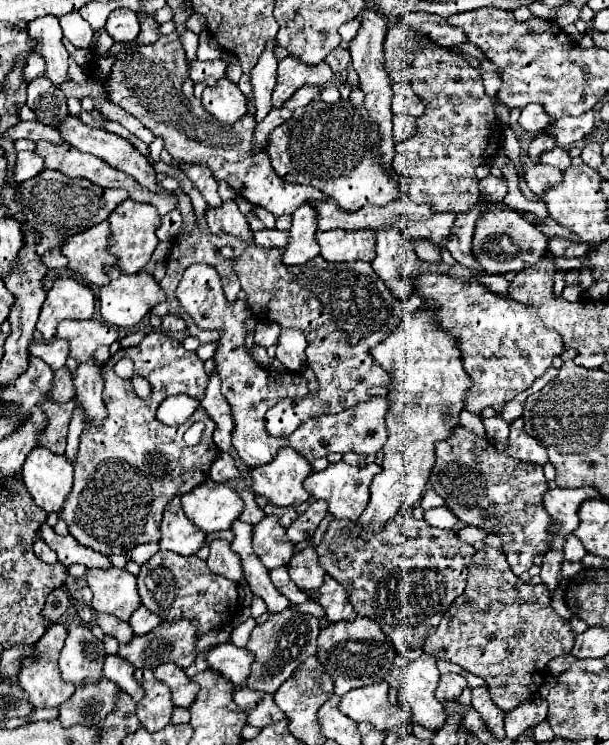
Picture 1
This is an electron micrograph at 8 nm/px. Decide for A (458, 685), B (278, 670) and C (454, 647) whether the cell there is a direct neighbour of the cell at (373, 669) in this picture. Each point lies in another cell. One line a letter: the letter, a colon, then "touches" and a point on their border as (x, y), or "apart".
A: apart
B: touches (316, 641)
C: apart

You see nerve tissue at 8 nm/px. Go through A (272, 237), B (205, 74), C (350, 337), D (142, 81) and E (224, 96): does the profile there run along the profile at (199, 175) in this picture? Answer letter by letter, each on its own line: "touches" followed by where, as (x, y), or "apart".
A: apart
B: apart
C: touches (215, 207)
D: touches (203, 165)
E: apart

